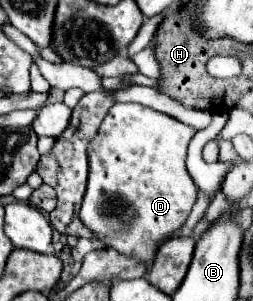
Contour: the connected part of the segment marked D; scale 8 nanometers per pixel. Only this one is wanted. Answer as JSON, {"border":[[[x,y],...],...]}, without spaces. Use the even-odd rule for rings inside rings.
{"border":[[[143,104],[111,106],[99,134],[89,144],[89,184],[79,210],[79,220],[95,234],[97,240],[119,254],[143,260],[143,264],[153,262],[161,242],[185,224],[197,198],[197,186],[185,168],[187,146],[195,132],[197,128]]]}

